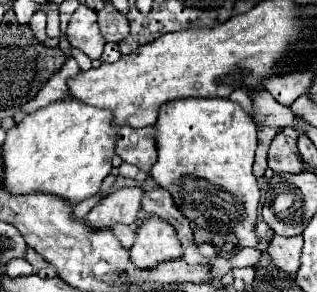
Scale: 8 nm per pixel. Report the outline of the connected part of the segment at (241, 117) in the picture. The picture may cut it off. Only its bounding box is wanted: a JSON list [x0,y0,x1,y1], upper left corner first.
[152,99,260,247]

